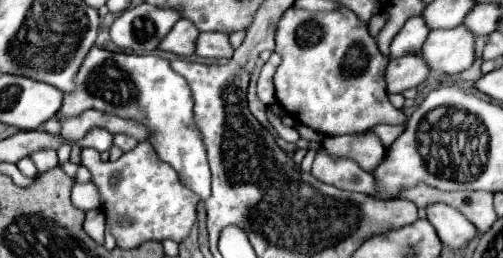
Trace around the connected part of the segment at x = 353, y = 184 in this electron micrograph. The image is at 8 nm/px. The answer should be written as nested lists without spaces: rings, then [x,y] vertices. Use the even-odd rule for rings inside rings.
[[[324,148],[316,150],[312,176],[340,190],[362,192],[370,196],[376,194],[374,176],[370,172],[360,170],[360,166],[356,166],[356,162],[352,162],[350,158],[330,158],[330,154]]]

